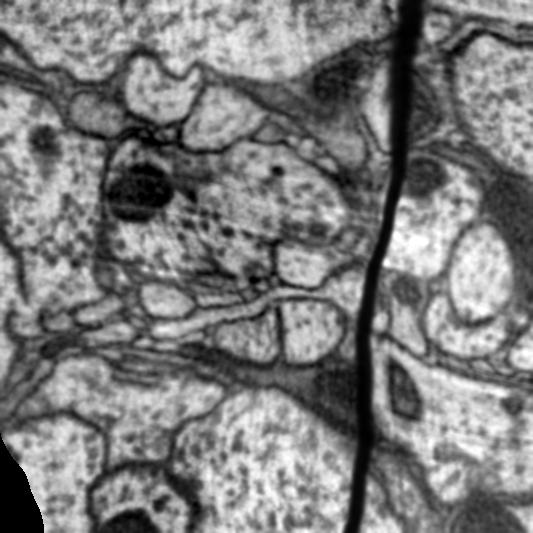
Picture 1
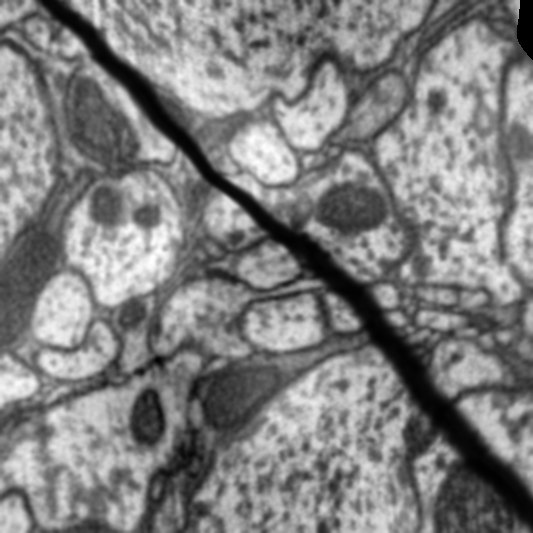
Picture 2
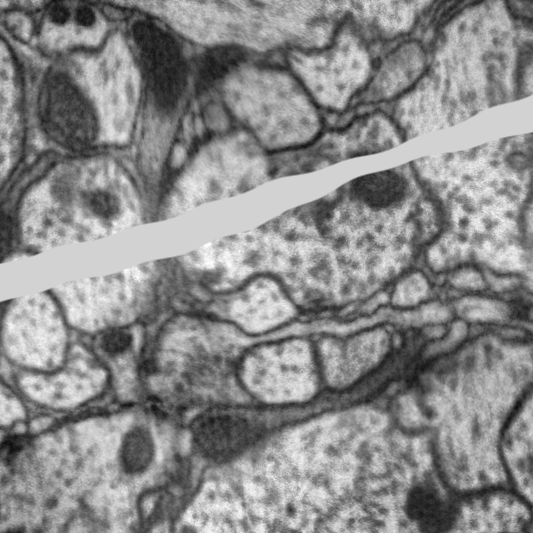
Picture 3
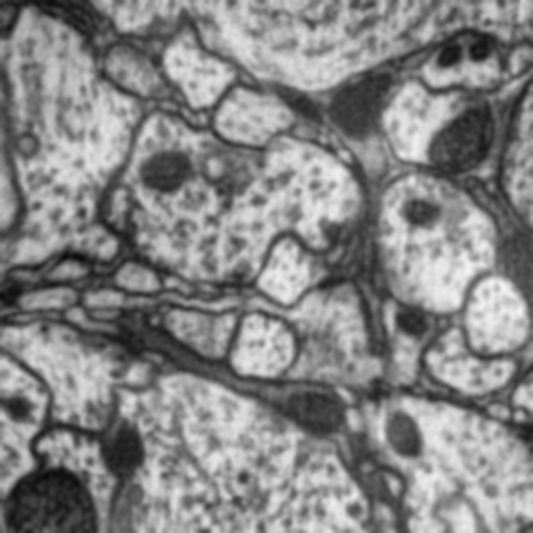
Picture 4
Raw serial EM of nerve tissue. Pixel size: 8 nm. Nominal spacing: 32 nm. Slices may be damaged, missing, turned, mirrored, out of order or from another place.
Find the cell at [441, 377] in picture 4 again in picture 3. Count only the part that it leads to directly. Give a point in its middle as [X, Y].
[83, 379]

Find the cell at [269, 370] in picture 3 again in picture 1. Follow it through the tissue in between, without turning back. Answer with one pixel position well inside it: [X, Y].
[308, 330]

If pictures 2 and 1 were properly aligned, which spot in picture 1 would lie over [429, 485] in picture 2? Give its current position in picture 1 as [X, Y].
[170, 529]

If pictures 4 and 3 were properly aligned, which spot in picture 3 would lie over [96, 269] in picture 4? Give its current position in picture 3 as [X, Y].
[444, 278]

